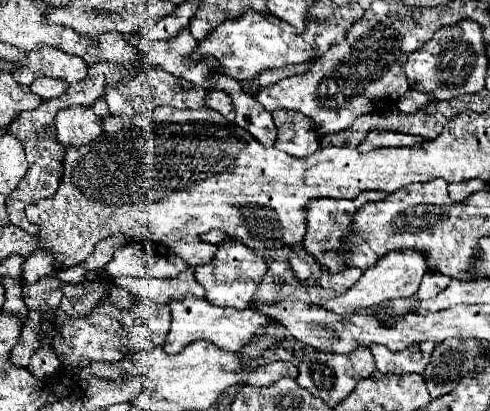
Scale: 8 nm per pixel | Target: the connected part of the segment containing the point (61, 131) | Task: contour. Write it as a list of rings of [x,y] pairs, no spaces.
[[[68,107],[56,113],[56,139],[65,147],[88,145],[104,129],[102,121],[84,107]]]

